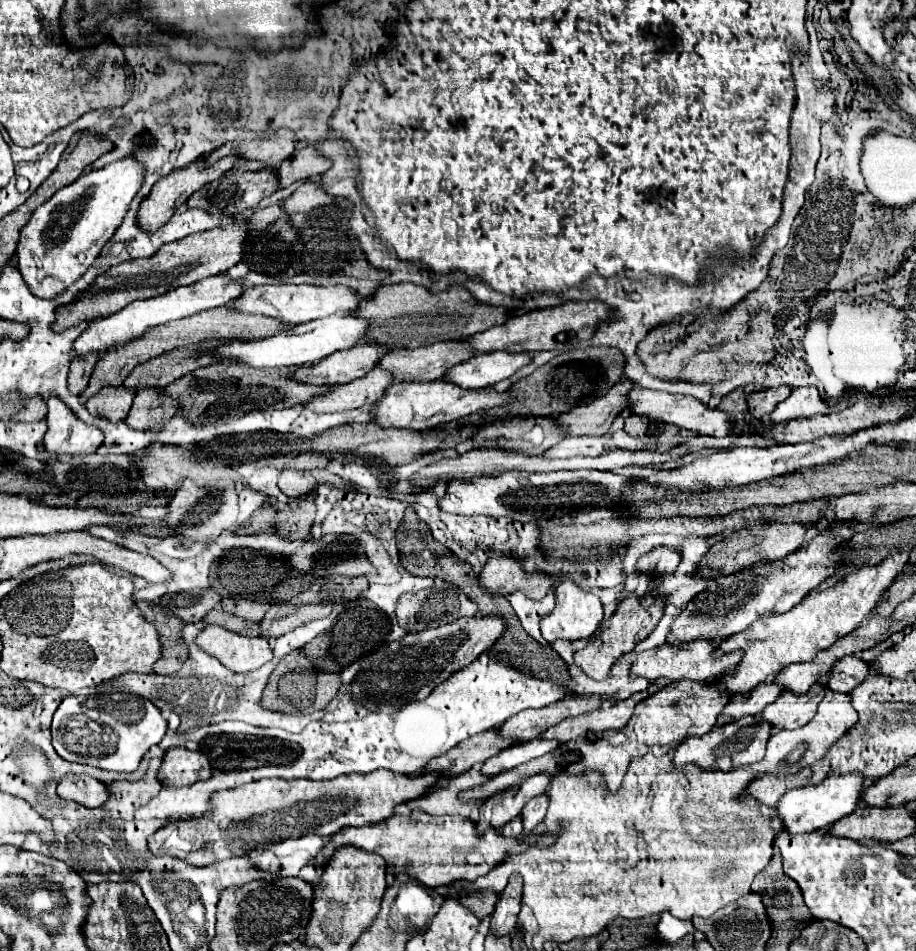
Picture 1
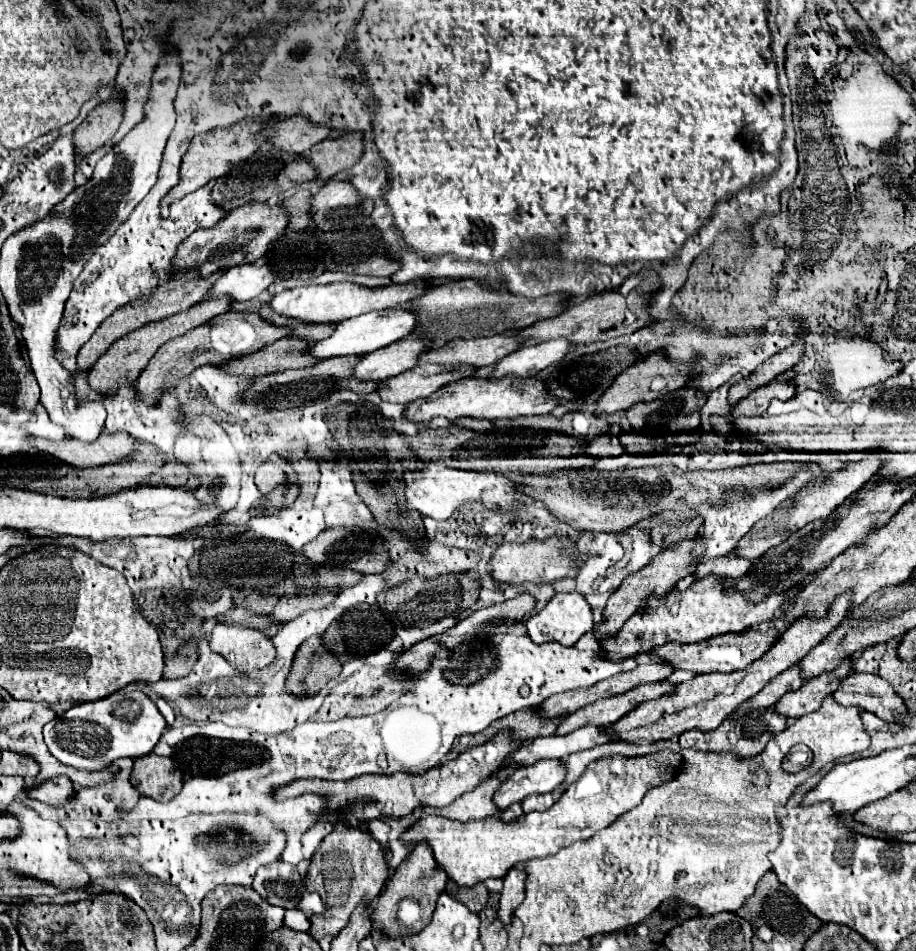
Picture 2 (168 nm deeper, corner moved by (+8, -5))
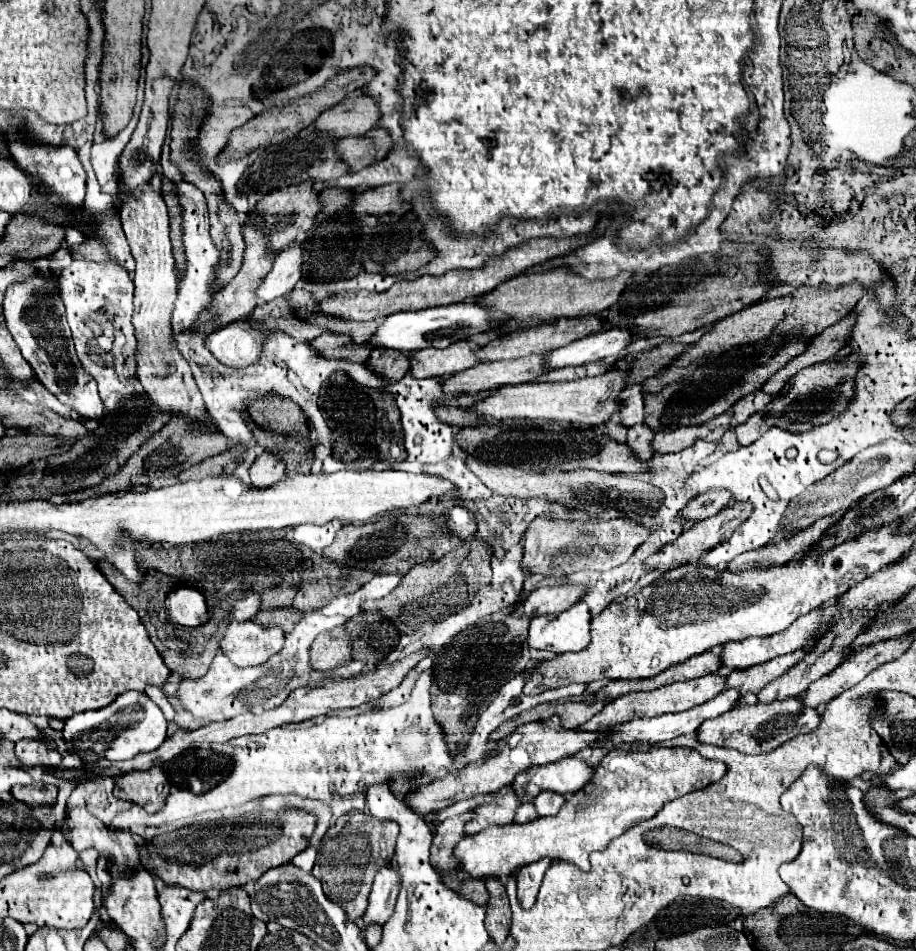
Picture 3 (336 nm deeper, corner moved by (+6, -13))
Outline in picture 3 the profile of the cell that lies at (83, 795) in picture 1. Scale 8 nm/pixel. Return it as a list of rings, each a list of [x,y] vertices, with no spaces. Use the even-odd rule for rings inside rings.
[[[30,783],[30,785],[18,785],[18,787],[12,787],[10,789],[12,795],[18,799],[18,801],[24,801],[26,805],[52,805],[56,801],[56,793],[58,789],[50,783]]]

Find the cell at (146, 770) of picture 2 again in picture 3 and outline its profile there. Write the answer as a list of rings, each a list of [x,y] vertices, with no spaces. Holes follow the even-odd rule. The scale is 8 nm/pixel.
[[[160,767],[124,773],[114,779],[114,797],[136,803],[148,813],[156,813],[164,807],[168,791],[170,783]]]

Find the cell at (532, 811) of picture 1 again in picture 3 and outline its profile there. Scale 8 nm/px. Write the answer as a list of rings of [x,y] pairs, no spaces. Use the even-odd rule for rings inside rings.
[[[542,791],[542,795],[534,799],[534,805],[538,815],[556,815],[564,805],[564,801],[566,799],[562,795],[554,795],[554,791]]]

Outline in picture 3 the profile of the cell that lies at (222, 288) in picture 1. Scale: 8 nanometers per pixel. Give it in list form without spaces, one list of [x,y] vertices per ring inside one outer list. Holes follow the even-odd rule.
[[[290,245],[288,249],[280,251],[276,255],[272,271],[262,279],[256,291],[258,301],[272,301],[276,297],[290,293],[302,277],[302,265],[304,265],[302,245]]]

